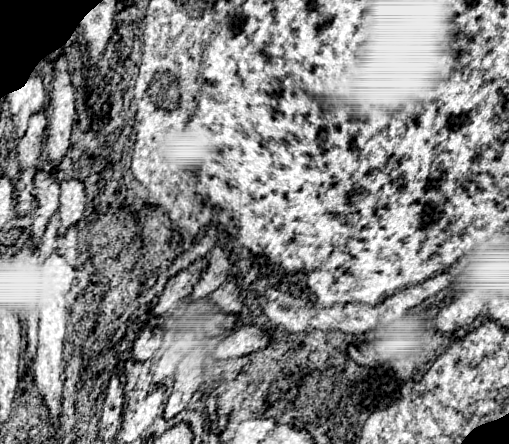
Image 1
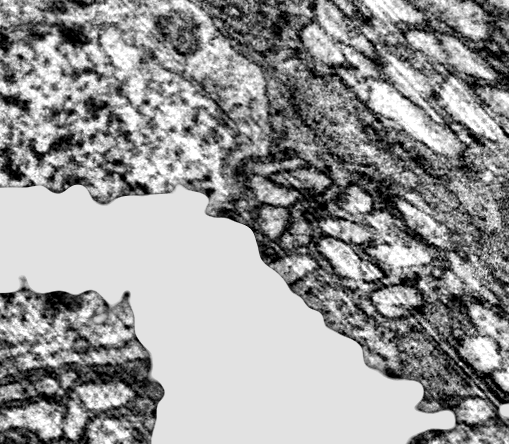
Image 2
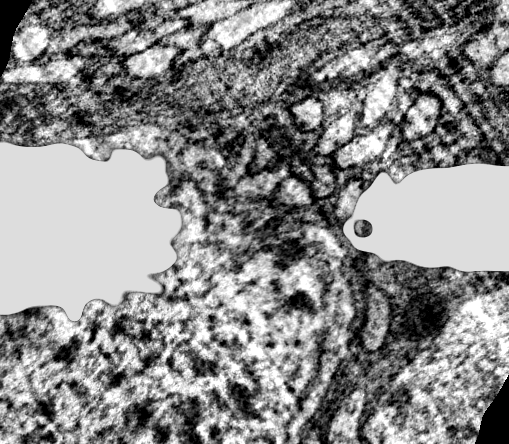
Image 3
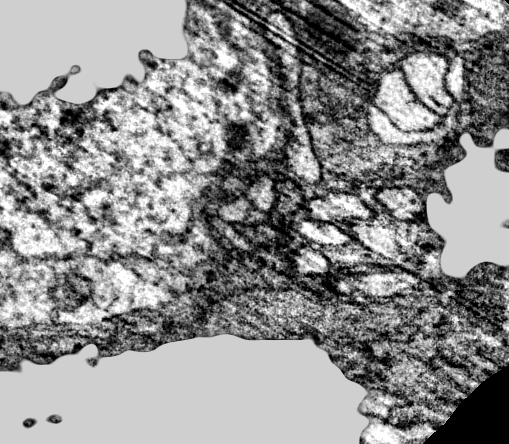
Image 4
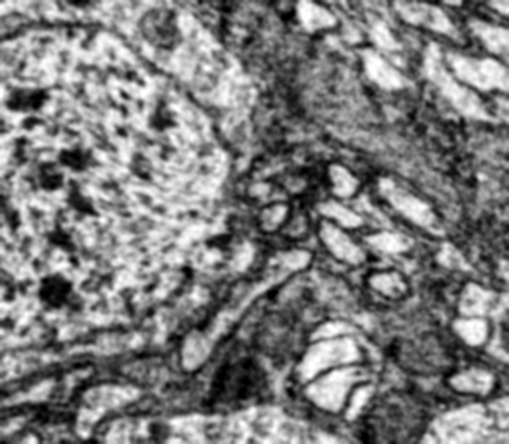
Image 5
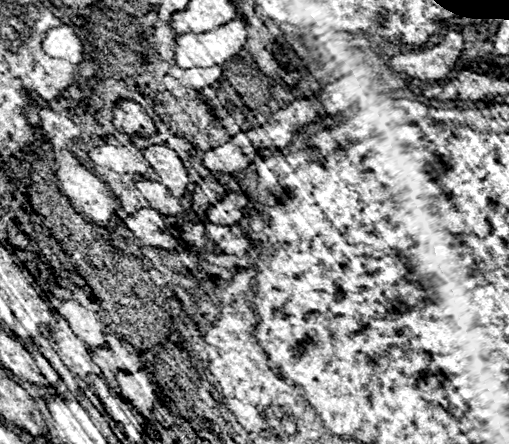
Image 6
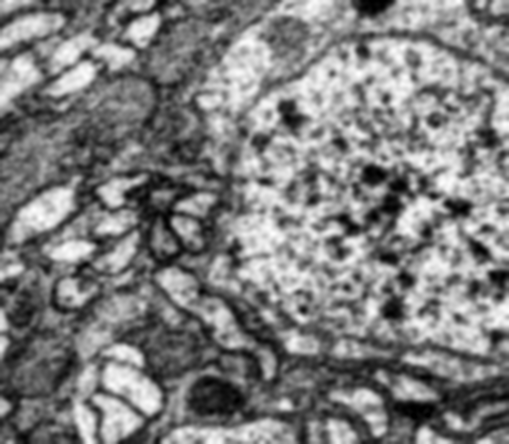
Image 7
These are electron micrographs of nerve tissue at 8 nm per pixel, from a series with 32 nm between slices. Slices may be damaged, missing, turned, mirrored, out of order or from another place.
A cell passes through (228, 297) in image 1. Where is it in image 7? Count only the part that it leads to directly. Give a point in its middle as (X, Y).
(190, 232)

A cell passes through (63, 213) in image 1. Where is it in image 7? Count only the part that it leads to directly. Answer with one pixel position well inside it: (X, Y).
(142, 31)

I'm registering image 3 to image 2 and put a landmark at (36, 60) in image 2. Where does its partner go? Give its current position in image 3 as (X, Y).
(49, 315)

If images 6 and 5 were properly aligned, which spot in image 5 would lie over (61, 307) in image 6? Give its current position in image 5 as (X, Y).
(400, 74)

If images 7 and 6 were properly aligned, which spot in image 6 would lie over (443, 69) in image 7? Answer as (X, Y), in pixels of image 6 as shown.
(441, 427)

